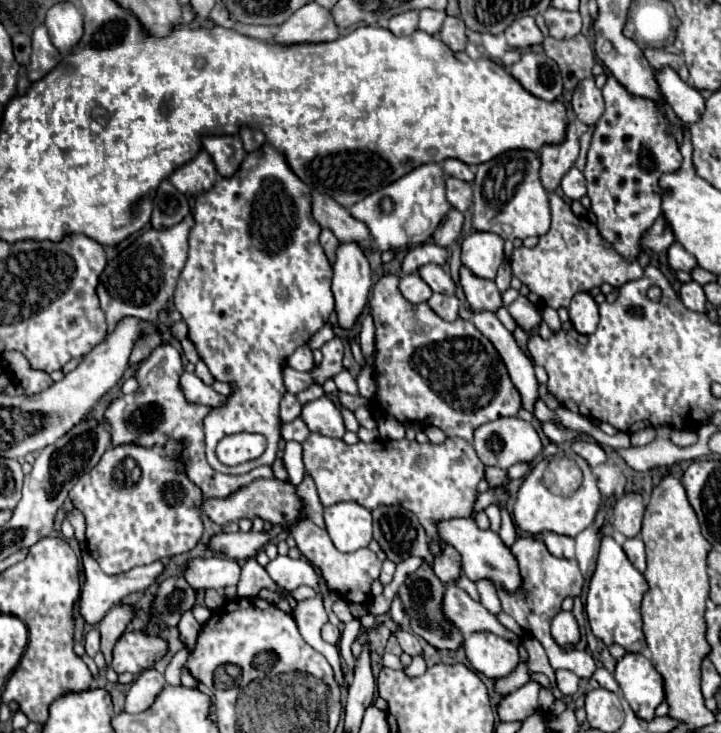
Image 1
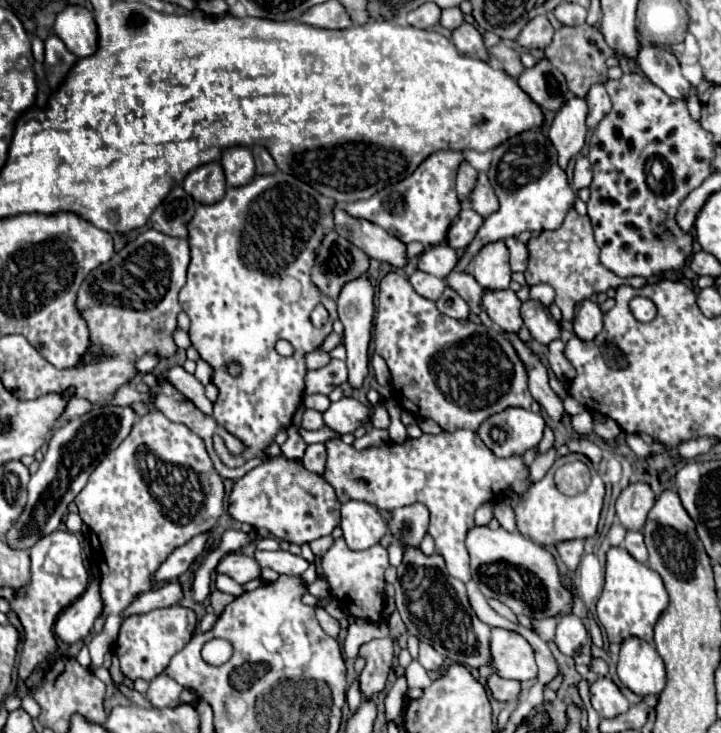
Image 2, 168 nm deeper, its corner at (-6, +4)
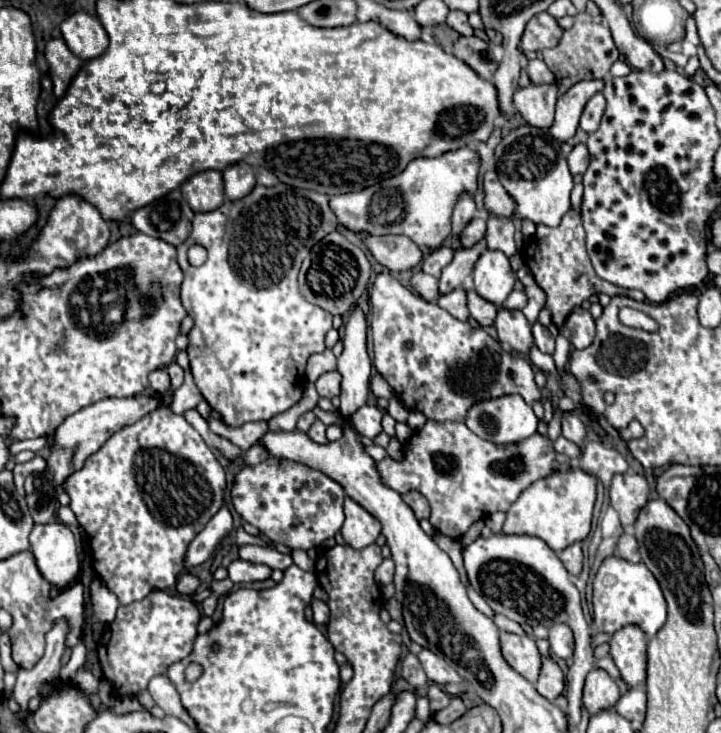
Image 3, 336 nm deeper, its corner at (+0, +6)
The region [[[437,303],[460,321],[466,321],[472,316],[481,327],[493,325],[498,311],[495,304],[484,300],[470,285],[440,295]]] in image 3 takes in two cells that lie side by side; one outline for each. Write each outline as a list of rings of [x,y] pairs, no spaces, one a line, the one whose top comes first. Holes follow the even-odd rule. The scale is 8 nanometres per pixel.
[[[466,285],[464,286],[464,289],[469,316],[472,316],[481,327],[493,325],[498,307],[496,307],[495,304],[492,304],[492,302],[484,300],[482,296],[478,295],[477,292],[472,289],[472,286]]]
[[[464,287],[454,289],[452,292],[442,294],[437,299],[438,306],[452,314],[460,321],[466,321],[469,317],[467,299]]]

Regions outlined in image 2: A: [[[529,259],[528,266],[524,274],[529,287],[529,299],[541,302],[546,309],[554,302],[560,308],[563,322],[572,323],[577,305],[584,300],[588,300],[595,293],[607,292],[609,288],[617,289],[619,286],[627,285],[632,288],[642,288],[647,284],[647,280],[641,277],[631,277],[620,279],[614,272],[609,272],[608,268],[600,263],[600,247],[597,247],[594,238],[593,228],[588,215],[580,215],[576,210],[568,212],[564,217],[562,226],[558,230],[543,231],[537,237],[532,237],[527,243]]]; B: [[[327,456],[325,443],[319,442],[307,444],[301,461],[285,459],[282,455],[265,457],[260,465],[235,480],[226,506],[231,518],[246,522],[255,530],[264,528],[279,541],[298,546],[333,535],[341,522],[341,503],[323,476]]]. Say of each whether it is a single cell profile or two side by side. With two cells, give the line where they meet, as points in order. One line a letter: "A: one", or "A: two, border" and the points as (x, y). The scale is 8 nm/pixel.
A: two, border (528, 286), (540, 282), (547, 283), (554, 290), (555, 301)
B: two, border (301, 461), (308, 469), (322, 475)

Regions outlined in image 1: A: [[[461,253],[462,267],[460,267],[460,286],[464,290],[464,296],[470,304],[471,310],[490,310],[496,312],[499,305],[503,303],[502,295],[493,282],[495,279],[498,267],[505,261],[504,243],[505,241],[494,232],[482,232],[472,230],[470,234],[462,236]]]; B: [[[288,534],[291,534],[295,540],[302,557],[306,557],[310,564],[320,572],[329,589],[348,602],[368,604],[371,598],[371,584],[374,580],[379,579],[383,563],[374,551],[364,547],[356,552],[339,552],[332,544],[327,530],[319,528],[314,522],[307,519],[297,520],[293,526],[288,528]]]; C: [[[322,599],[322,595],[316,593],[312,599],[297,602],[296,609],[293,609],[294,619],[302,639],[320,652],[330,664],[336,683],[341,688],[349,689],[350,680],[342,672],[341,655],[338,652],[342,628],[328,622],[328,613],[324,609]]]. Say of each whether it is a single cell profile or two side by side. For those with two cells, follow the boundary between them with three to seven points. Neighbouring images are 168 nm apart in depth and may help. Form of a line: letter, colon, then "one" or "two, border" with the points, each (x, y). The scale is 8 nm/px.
A: two, border (462, 265), (465, 265), (473, 273), (492, 280)
B: one
C: two, border (328, 622), (321, 628), (320, 634), (326, 641), (337, 646)

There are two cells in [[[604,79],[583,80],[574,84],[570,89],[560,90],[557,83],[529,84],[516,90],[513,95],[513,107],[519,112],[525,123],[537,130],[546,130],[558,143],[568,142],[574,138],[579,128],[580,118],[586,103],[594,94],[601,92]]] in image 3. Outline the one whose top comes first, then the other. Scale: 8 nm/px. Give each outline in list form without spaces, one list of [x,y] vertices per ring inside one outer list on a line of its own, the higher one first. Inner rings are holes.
[[[604,79],[583,80],[560,92],[555,106],[555,118],[550,129],[546,130],[554,140],[563,143],[574,138],[586,103],[594,94],[601,92],[603,87]]]
[[[531,83],[516,90],[513,107],[522,115],[525,123],[537,130],[547,130],[555,118],[555,106],[560,92],[557,83]]]

